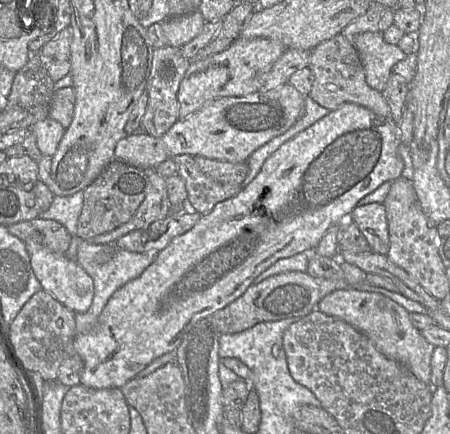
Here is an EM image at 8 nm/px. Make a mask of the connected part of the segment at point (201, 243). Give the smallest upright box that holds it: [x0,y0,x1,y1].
[73,104,404,389]

